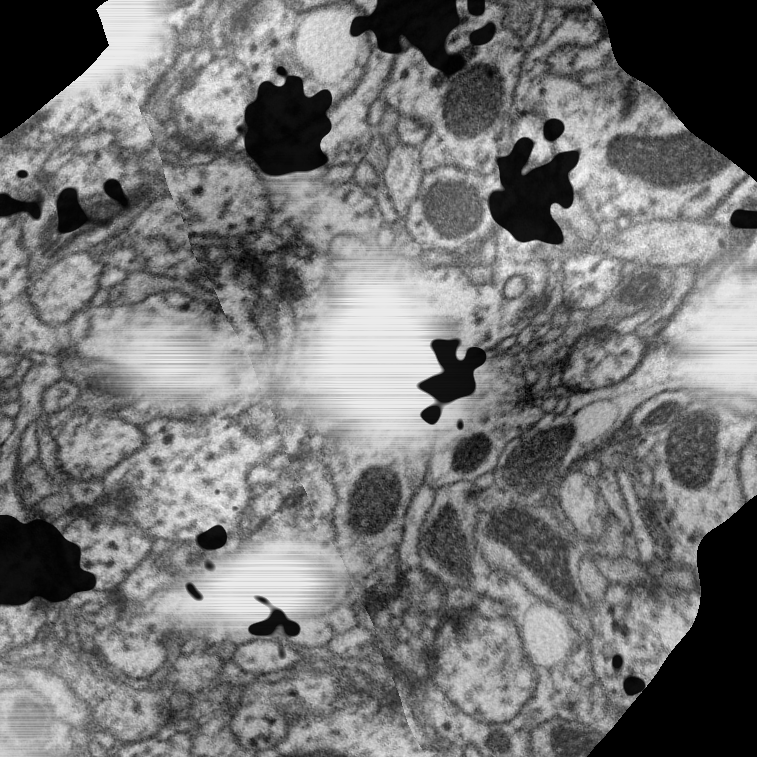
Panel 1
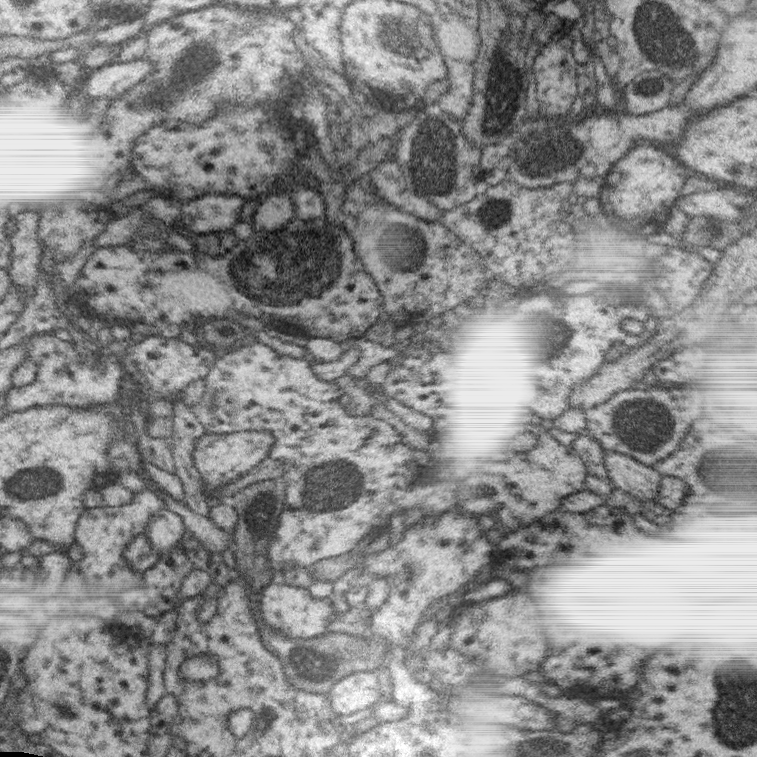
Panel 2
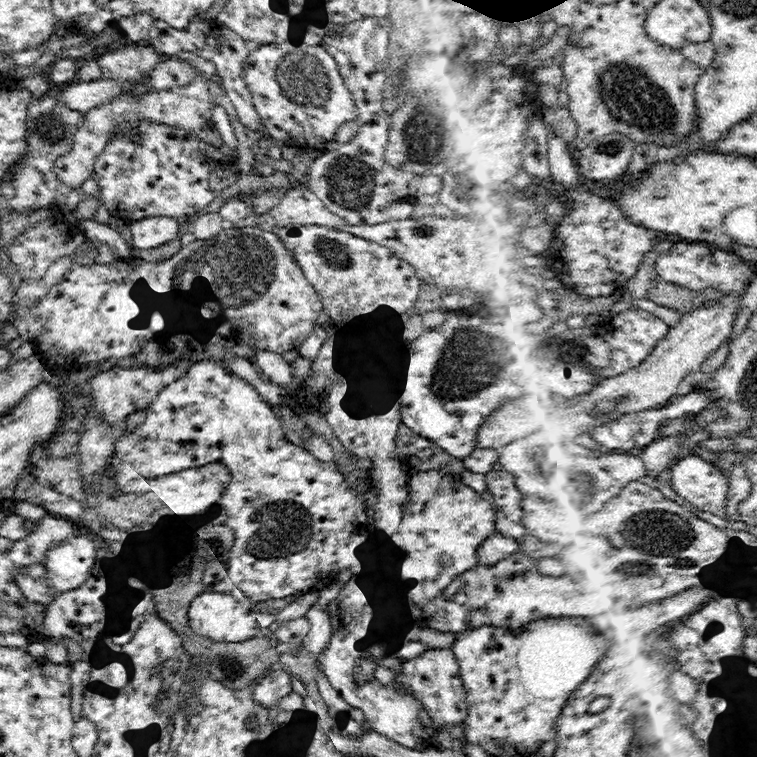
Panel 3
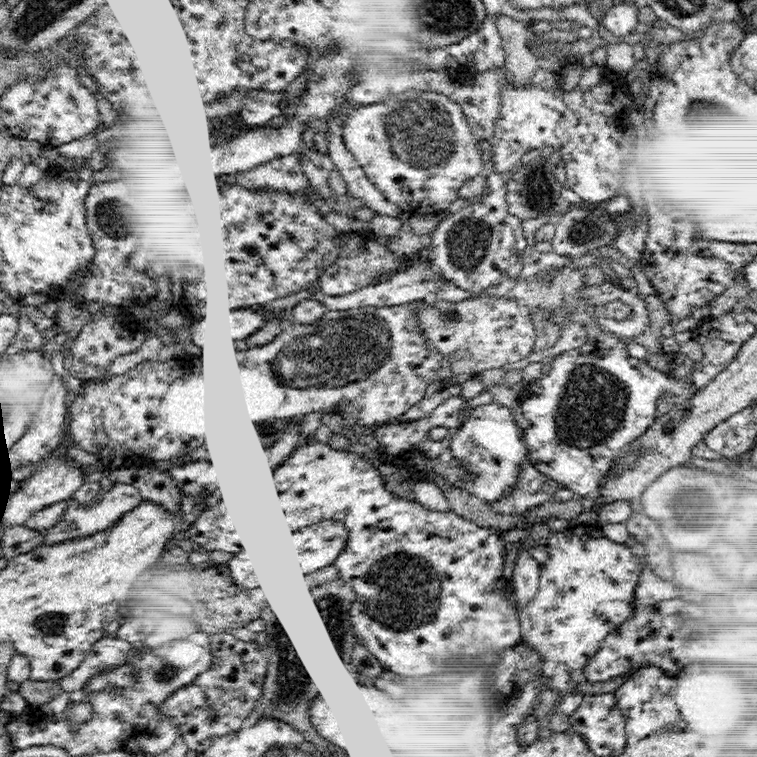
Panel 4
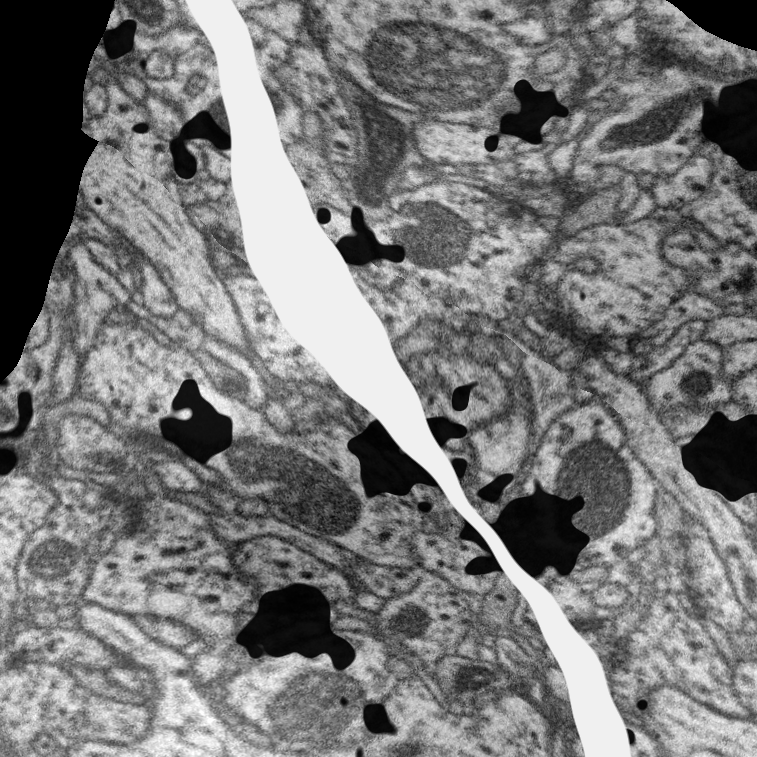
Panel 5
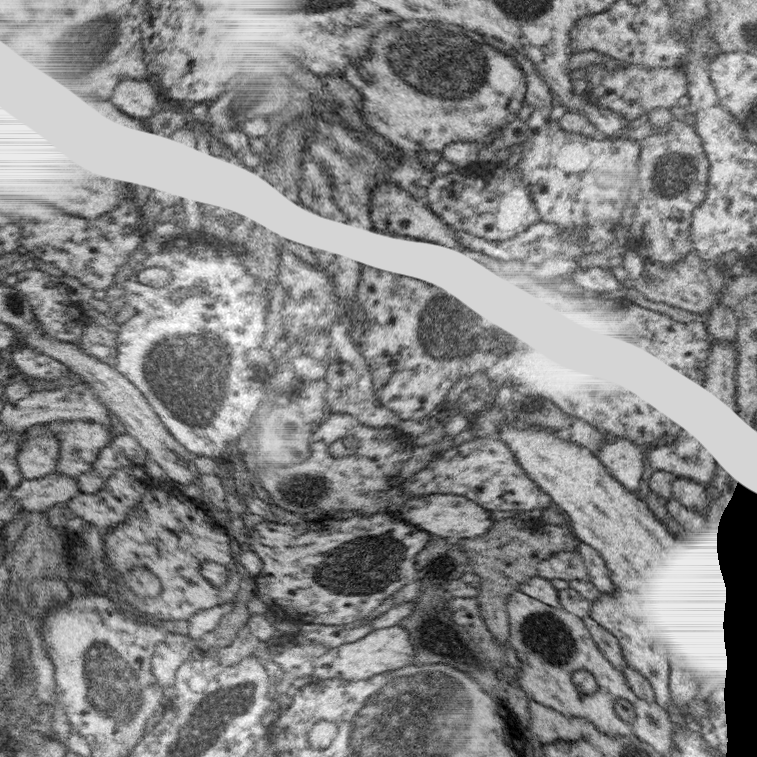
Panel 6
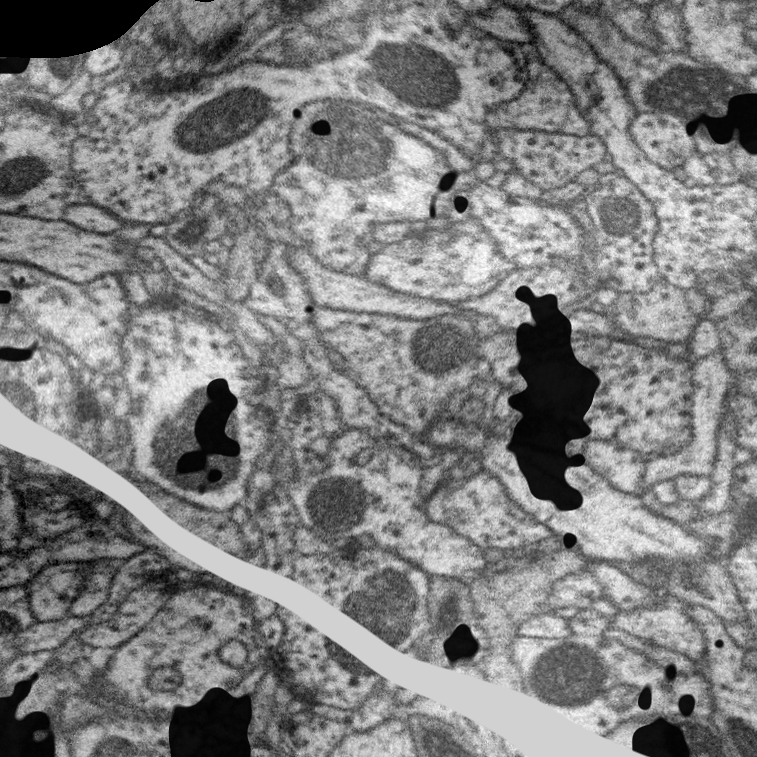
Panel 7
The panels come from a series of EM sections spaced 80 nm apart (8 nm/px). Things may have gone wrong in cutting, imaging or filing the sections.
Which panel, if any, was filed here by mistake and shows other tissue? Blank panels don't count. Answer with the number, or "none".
none

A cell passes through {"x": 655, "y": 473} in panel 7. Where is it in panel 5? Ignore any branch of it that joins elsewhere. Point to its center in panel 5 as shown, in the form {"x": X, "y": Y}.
{"x": 96, "y": 291}

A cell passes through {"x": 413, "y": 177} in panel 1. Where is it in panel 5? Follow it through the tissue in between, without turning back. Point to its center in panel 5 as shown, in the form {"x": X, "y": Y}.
{"x": 726, "y": 330}

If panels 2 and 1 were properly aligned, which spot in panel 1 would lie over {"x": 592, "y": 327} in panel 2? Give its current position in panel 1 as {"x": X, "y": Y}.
{"x": 485, "y": 310}

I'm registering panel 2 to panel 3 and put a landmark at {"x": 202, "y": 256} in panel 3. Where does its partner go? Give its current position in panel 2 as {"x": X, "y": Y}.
{"x": 264, "y": 250}

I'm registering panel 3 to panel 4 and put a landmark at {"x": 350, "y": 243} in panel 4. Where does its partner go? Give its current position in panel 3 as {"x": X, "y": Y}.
{"x": 242, "y": 170}

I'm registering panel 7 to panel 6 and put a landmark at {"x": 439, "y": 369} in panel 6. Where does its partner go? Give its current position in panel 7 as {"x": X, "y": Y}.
{"x": 436, "y": 389}

